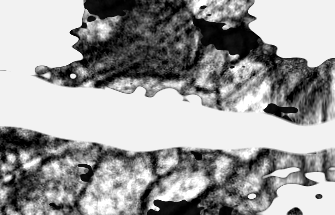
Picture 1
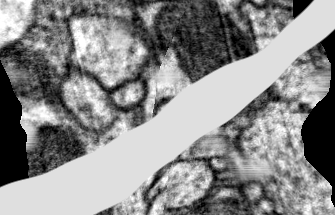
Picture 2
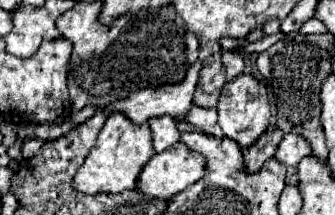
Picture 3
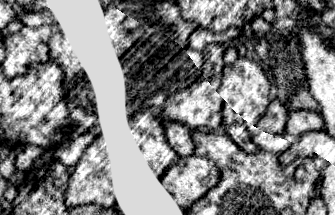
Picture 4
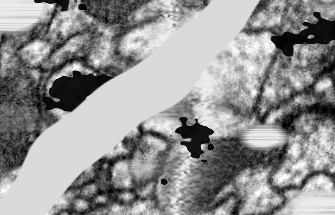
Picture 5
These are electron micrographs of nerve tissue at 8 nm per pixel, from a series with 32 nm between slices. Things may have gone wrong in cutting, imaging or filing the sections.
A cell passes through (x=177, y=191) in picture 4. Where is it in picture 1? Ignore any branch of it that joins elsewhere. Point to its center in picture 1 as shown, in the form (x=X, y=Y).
(x=171, y=193)

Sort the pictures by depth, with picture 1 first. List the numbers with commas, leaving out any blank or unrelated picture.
1, 5, 3, 2, 4

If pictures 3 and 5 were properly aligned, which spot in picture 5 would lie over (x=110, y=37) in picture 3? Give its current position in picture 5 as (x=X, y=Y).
(x=232, y=184)

